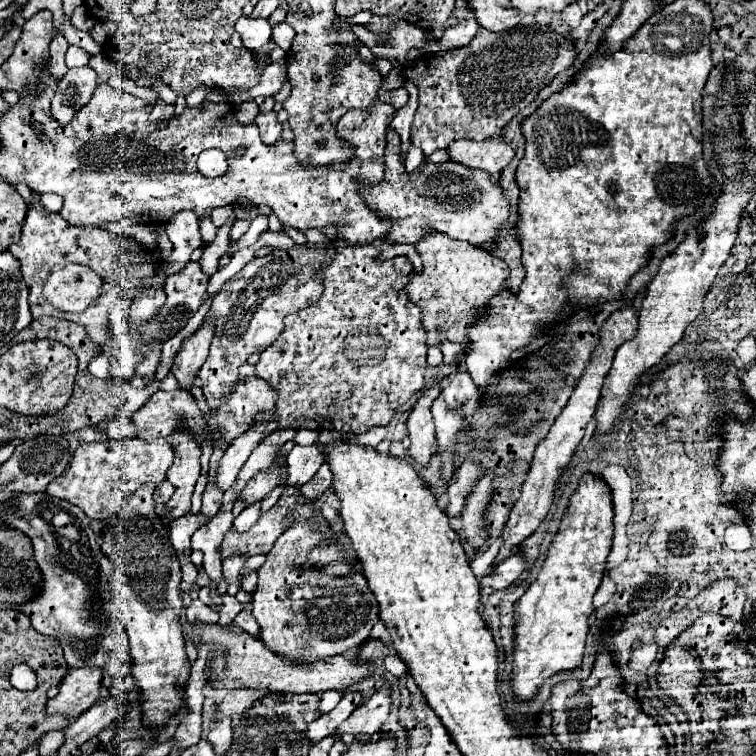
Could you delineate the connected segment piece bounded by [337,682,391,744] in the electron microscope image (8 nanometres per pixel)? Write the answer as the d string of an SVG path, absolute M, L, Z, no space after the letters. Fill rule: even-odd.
M383 684L367 702L363 702L341 726L337 734L341 734L345 744L353 740L369 740L373 732L381 730L383 722L391 714L391 684Z

